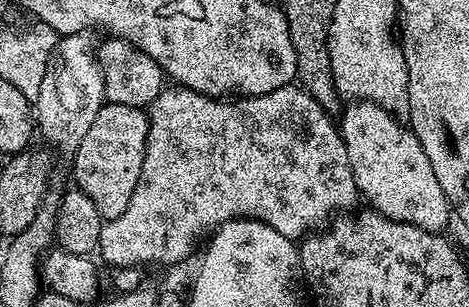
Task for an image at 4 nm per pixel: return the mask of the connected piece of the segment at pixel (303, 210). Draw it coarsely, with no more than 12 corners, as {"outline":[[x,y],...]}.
{"outline":[[166,85],[96,251],[178,263],[229,219],[298,241],[359,202],[301,85]]}

